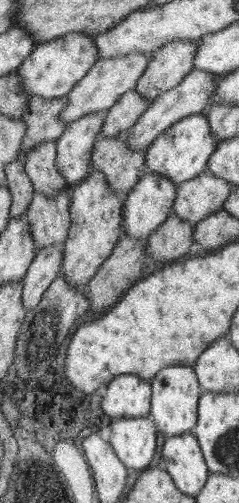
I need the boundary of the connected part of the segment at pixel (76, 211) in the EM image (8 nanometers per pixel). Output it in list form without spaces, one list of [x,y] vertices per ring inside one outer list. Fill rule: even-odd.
[[[91,170],[89,175],[71,188],[70,216],[73,223],[70,225],[69,236],[63,243],[64,262],[62,266],[63,279],[70,283],[72,288],[84,287],[98,273],[103,263],[112,255],[118,241],[124,234],[124,208],[126,198],[117,197],[110,188],[106,174],[99,170]]]

